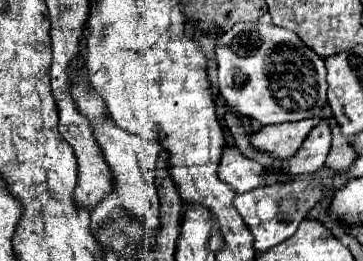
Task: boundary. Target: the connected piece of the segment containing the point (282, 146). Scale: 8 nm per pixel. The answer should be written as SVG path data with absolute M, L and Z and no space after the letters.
M302 119L298 123L266 125L252 135L252 143L254 147L272 153L278 159L288 159L300 149L312 127L314 127L312 119Z

